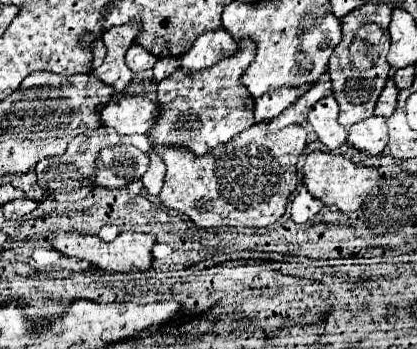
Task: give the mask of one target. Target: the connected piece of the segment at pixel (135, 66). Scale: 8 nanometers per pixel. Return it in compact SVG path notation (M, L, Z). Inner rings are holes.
M133 44L133 46L127 50L125 60L127 60L127 66L129 66L135 74L153 68L153 64L157 62L157 58L155 58L149 50L145 50L141 44Z

